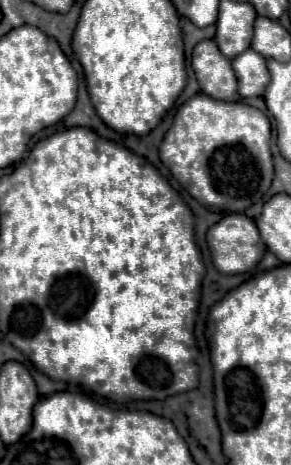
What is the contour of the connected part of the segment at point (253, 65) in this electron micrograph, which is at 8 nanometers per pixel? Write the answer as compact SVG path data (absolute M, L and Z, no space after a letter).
M249 48L245 50L245 54L239 54L231 62L233 62L233 70L239 80L239 94L243 98L263 96L269 84L269 70L267 70L265 58Z

